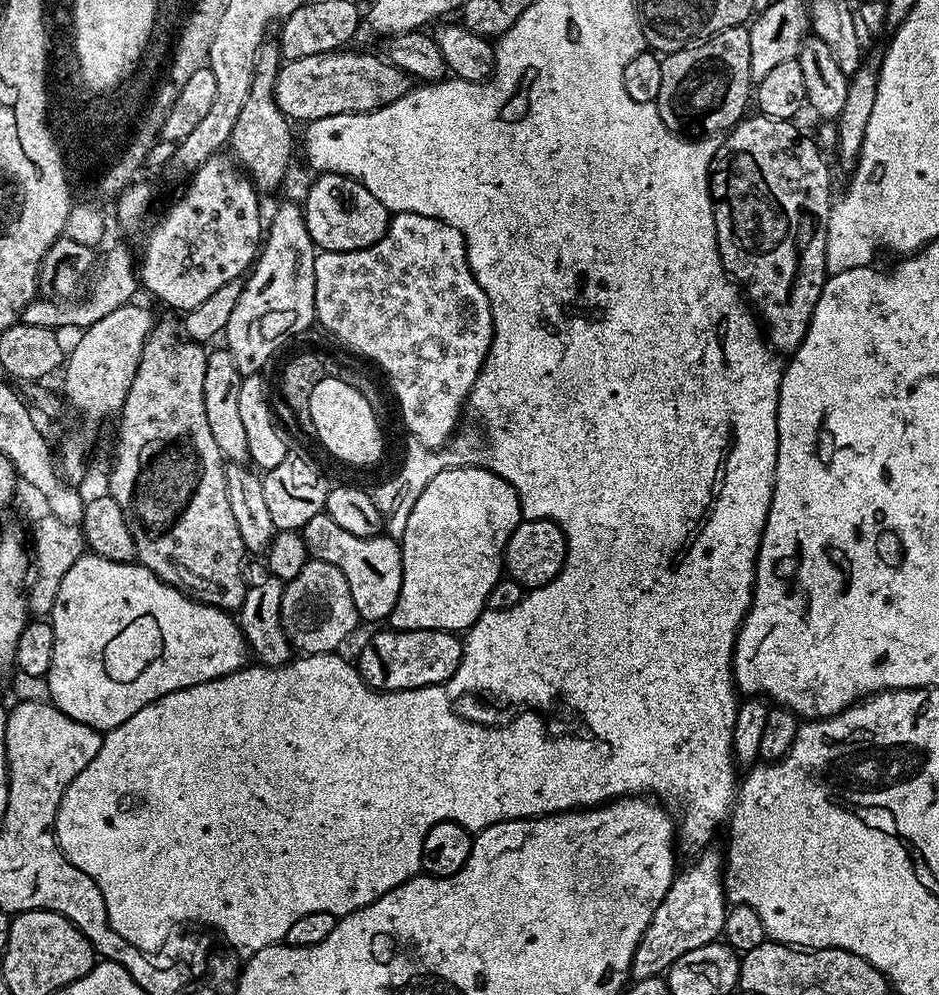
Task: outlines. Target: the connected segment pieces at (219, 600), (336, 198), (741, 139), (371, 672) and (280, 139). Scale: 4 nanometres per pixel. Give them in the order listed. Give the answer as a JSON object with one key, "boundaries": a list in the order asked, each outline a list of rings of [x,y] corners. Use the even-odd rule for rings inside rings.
{"boundaries":[[[[164,320],[155,325],[148,340],[144,344],[144,353],[138,362],[138,370],[134,374],[134,382],[130,382],[130,394],[126,394],[126,402],[120,407],[118,421],[120,429],[116,432],[116,461],[112,464],[112,473],[108,476],[107,495],[122,506],[126,522],[130,526],[130,534],[136,543],[136,560],[150,569],[162,582],[180,589],[193,600],[200,600],[204,604],[213,604],[215,608],[225,610],[239,610],[244,601],[246,583],[244,584],[244,556],[246,549],[242,538],[238,534],[238,522],[234,522],[234,513],[230,511],[230,494],[226,490],[226,461],[220,454],[218,442],[214,442],[214,434],[210,434],[210,422],[206,422],[206,398],[204,397],[204,379],[208,365],[208,352],[203,343],[182,338],[181,333]]],[[[326,172],[315,177],[302,199],[304,225],[317,249],[326,252],[349,252],[374,246],[386,234],[390,213],[364,184],[342,176],[338,172]]],[[[759,114],[745,115],[719,141],[708,177],[722,266],[742,289],[759,323],[766,329],[769,345],[780,354],[796,352],[802,338],[806,338],[814,306],[818,306],[822,286],[829,275],[826,238],[832,176],[819,146],[810,137],[803,136],[796,126],[790,120],[775,120]]],[[[391,626],[385,628],[385,632],[374,633],[373,636],[365,642],[364,649],[360,652],[360,660],[358,659],[360,676],[366,681],[368,687],[375,688],[377,692],[401,692],[402,690],[410,690],[411,688],[425,688],[431,684],[441,684],[442,682],[446,682],[458,670],[458,666],[462,662],[462,654],[464,653],[464,642],[457,633],[438,630],[437,628],[434,630],[402,630],[401,632],[397,628]]],[[[264,43],[260,48],[260,53],[256,56],[254,78],[250,82],[250,94],[238,113],[238,120],[234,122],[230,141],[230,152],[235,163],[247,173],[251,183],[261,193],[274,191],[283,182],[284,175],[287,174],[288,167],[292,164],[293,125],[288,117],[282,114],[282,110],[274,100],[276,75],[280,72],[281,63],[279,43]]]]}

